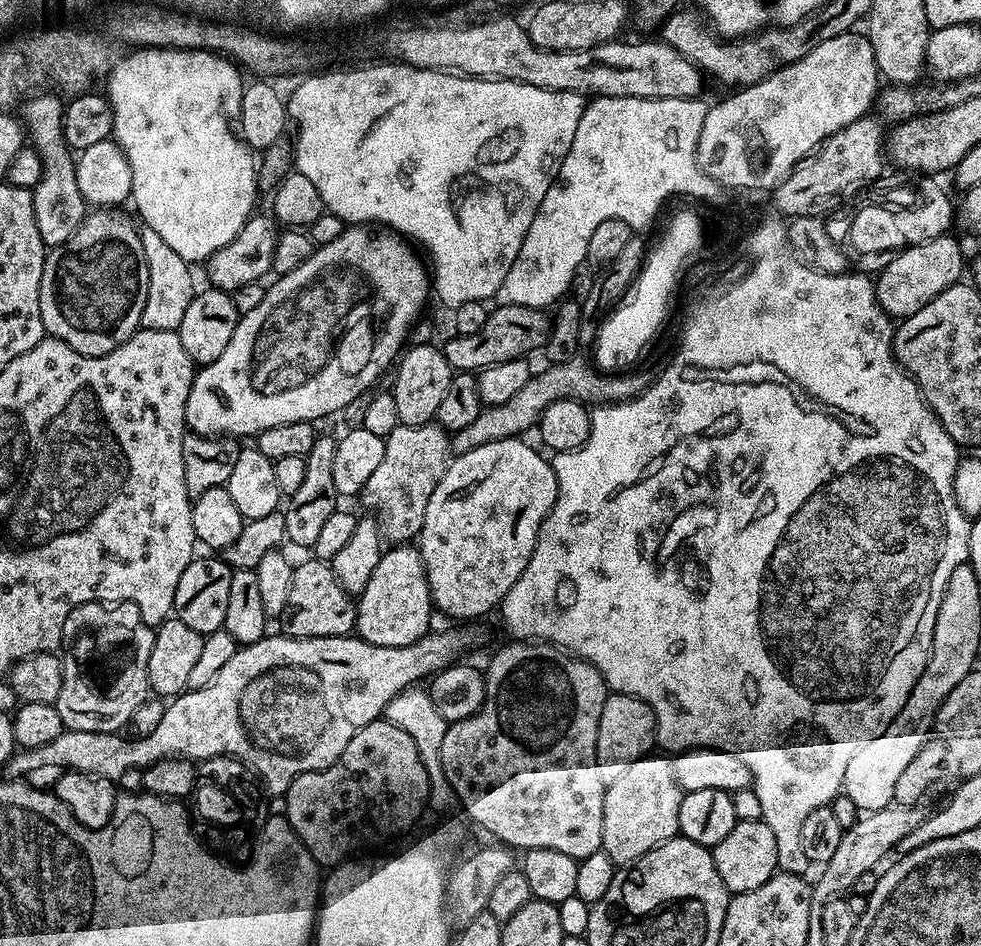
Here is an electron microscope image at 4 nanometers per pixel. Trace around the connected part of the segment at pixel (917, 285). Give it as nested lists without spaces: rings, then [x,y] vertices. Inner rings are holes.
[[[945,234],[895,253],[875,277],[876,297],[884,315],[893,318],[913,316],[926,306],[926,302],[934,302],[942,290],[961,283],[963,272],[965,275],[964,252],[952,234]]]

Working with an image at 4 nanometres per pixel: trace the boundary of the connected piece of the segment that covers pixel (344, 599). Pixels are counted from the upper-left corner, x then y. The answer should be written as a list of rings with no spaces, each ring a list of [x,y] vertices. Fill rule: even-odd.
[[[309,558],[292,569],[282,622],[286,636],[347,636],[356,626],[356,600],[338,582],[331,563]]]

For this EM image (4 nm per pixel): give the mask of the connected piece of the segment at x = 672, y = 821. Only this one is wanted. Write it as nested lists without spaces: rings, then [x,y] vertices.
[[[649,754],[623,765],[616,777],[607,781],[602,806],[602,851],[617,866],[633,864],[659,844],[672,840],[680,831],[678,806],[684,792],[672,773],[667,755]]]

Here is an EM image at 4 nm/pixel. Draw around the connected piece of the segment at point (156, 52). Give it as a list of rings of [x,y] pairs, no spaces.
[[[142,48],[130,52],[130,56],[124,56],[115,61],[111,72],[106,77],[106,95],[112,113],[114,122],[112,123],[112,136],[114,137],[120,149],[124,151],[124,157],[128,159],[128,165],[132,171],[132,195],[131,203],[136,203],[136,208],[140,211],[139,219],[143,221],[147,228],[154,230],[178,258],[189,262],[206,262],[222,246],[234,242],[234,238],[244,229],[248,217],[253,215],[256,204],[256,188],[258,189],[258,164],[254,159],[253,149],[249,148],[243,140],[240,139],[237,129],[234,125],[240,119],[240,107],[242,106],[242,94],[244,93],[245,77],[240,77],[241,69],[233,61],[217,56],[215,52],[206,52],[203,50],[189,50],[187,48]]]

